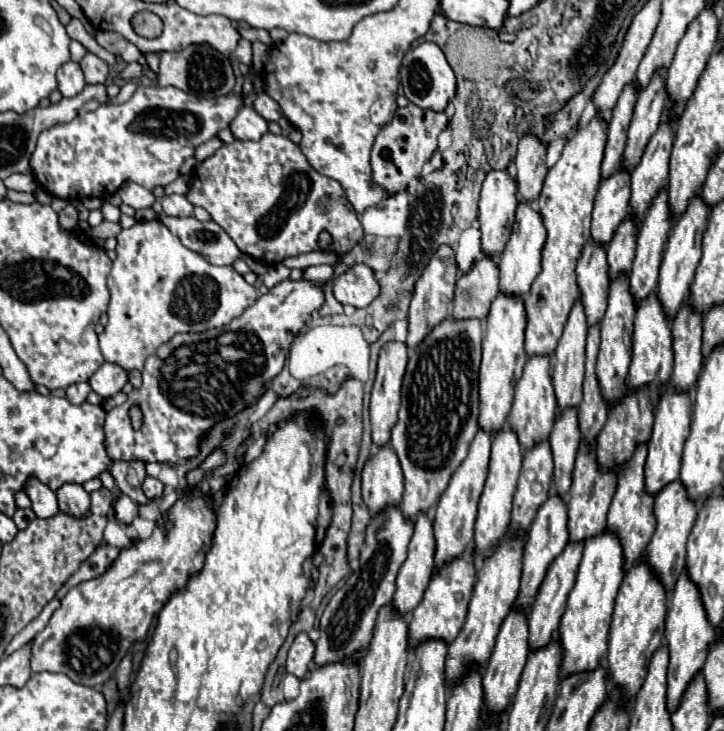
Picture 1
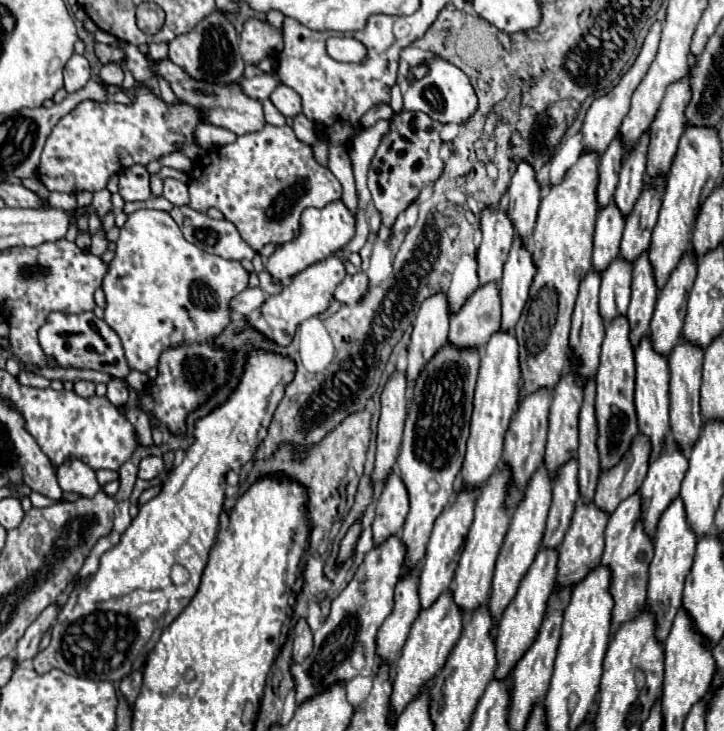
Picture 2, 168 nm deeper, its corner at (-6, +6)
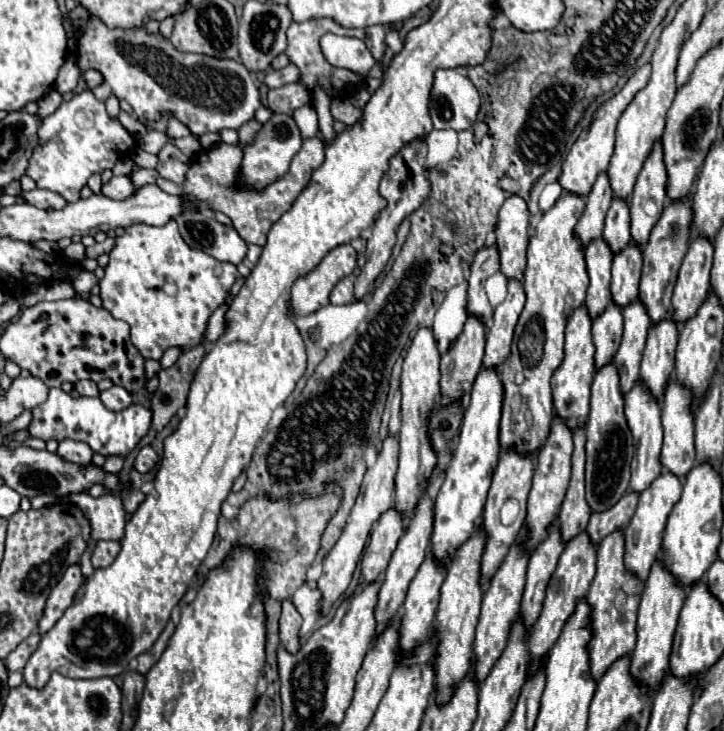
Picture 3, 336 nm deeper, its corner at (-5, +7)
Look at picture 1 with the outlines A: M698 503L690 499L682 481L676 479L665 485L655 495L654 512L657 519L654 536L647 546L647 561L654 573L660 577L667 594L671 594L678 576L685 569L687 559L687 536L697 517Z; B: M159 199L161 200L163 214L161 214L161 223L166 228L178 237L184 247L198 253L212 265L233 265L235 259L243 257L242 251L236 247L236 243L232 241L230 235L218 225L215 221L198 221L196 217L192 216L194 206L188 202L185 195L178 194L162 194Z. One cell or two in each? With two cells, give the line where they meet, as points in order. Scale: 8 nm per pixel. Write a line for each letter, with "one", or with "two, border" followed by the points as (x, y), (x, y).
A: one
B: two, border (163, 214), (174, 217), (191, 216)

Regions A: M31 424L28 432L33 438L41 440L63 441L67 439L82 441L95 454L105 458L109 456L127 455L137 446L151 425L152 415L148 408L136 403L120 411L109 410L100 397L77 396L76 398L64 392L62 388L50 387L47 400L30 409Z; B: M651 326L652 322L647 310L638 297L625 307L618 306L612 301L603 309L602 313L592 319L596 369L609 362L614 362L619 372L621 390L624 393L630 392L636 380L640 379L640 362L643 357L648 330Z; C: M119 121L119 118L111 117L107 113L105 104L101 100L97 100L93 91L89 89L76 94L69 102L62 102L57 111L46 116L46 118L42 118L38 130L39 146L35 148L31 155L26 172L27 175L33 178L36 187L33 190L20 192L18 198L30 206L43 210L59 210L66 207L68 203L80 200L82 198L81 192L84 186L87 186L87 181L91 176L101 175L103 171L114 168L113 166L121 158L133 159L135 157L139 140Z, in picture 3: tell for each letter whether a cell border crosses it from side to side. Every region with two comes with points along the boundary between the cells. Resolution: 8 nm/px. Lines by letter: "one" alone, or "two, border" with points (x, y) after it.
A: one
B: two, border (622, 307), (623, 330), (612, 361)
C: two, border (35, 187), (54, 191), (67, 203)

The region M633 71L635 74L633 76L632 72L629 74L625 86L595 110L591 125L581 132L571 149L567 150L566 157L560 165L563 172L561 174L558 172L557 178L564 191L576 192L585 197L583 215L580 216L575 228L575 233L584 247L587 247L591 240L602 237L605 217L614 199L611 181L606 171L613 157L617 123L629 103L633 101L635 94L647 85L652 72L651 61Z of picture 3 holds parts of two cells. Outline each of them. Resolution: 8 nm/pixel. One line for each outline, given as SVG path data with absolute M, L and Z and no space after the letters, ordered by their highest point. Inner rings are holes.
M651 61L641 66L641 68L635 68L633 71L635 74L633 76L632 72L629 74L625 86L615 96L603 102L595 110L591 125L581 132L577 141L571 146L571 149L567 150L566 157L560 165L560 168L563 167L563 172L560 174L559 171L557 176L559 184L561 184L564 191L576 192L576 194L586 197L591 192L591 188L593 188L593 184L597 181L598 175L601 172L607 171L611 157L613 157L619 118L621 118L629 103L633 101L635 94L647 85L652 72Z
M601 172L593 184L591 192L585 197L583 215L580 216L575 228L575 233L583 242L584 247L587 247L591 240L602 237L605 217L613 199L608 173Z

